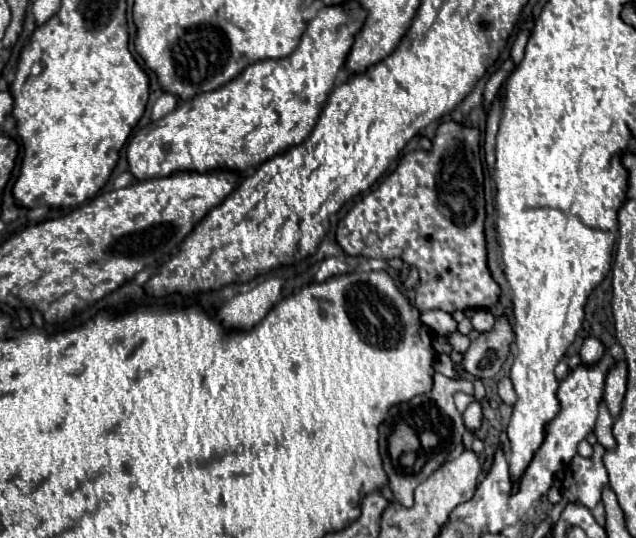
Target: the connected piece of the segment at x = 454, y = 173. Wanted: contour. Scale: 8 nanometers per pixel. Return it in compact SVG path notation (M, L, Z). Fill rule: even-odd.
M454 121L442 123L436 129L434 145L430 151L416 150L405 154L398 167L366 197L362 197L352 211L338 223L336 239L346 255L364 255L378 259L402 257L408 265L416 265L420 271L420 287L416 289L414 305L420 311L444 309L448 313L456 309L490 309L500 295L500 287L490 277L486 267L486 241L484 241L484 189L482 189L482 165L480 165L480 133L458 125Z

